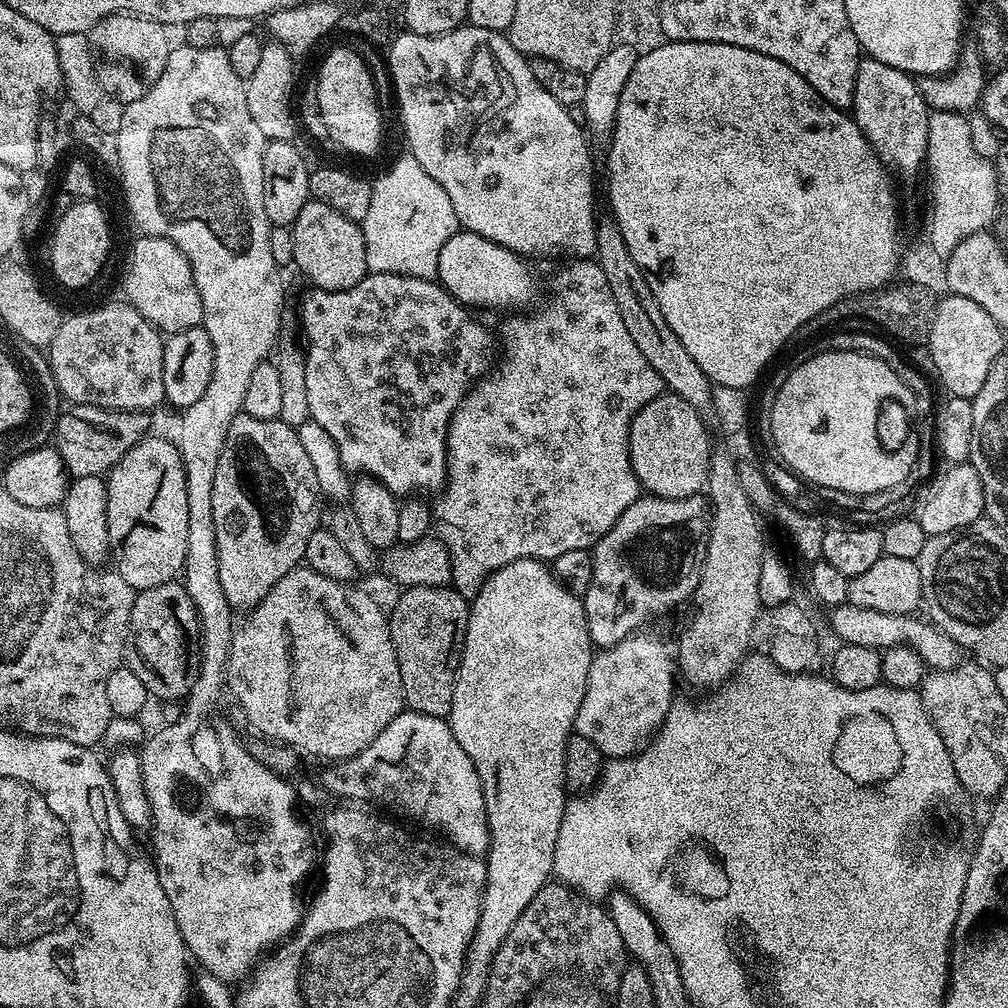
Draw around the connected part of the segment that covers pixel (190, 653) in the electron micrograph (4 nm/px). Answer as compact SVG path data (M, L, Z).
M173 582L153 588L139 589L134 598L134 606L130 610L126 641L126 667L142 680L148 693L155 698L157 696L157 701L179 701L193 691L195 684L192 683L198 680L198 637L200 635L200 617L197 616L194 602L183 583Z

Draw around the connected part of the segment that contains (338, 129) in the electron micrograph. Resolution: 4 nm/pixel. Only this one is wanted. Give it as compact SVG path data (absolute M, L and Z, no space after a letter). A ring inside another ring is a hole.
M351 47L336 48L321 62L320 73L314 77L314 83L328 140L356 156L374 155L384 136L386 116L379 108L376 83L367 62Z

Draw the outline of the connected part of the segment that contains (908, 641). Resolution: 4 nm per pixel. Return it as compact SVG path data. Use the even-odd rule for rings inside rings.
M839 604L831 609L832 632L845 644L854 646L870 646L877 650L885 650L900 645L908 645L916 651L925 665L932 670L950 670L961 663L962 650L945 632L940 631L935 624L919 615L909 614L895 616L894 614L882 614L882 610L866 610L866 606L854 606L853 604Z

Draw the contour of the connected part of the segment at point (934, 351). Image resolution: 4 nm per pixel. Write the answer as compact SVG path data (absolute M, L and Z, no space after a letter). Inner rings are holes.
M945 295L937 303L936 313L930 326L930 334L926 341L926 349L932 355L932 364L944 383L948 396L961 396L967 400L982 390L982 382L986 382L986 374L990 374L990 366L1001 359L1004 348L1005 329L978 302L970 302L970 298Z

